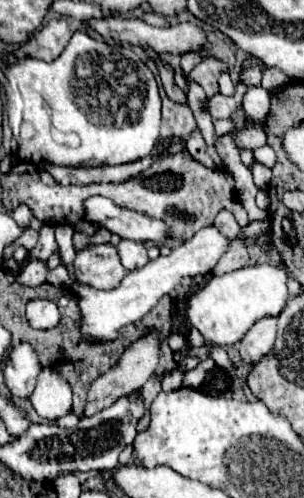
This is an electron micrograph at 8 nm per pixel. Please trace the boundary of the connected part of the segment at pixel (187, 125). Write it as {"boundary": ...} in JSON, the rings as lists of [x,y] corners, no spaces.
{"boundary":[[[163,95],[163,121],[161,121],[158,142],[170,141],[169,137],[183,135],[183,139],[191,133],[191,109],[187,105],[179,105],[171,101],[167,95]]]}

